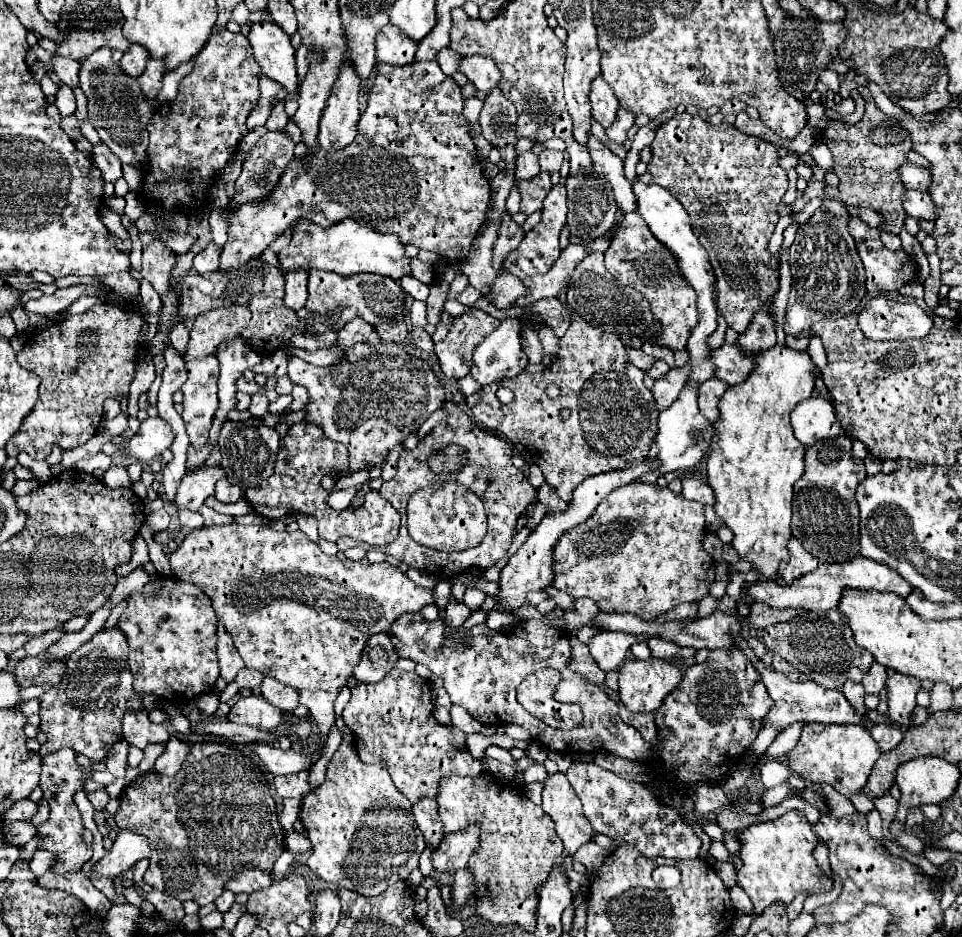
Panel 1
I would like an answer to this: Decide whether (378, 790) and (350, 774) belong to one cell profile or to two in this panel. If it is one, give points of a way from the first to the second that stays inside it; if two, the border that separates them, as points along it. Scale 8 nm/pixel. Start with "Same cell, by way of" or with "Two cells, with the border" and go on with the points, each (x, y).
Same cell, by way of (351, 778)

